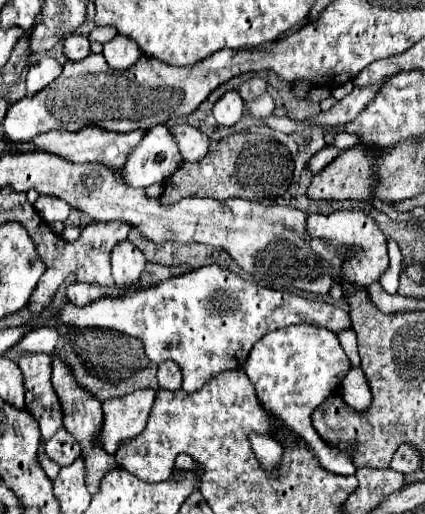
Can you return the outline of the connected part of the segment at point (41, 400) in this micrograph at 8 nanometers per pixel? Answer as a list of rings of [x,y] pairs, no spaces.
[[[23,352],[17,366],[25,378],[27,412],[39,422],[41,438],[49,440],[63,426],[63,408],[51,386],[51,356],[45,352]]]

